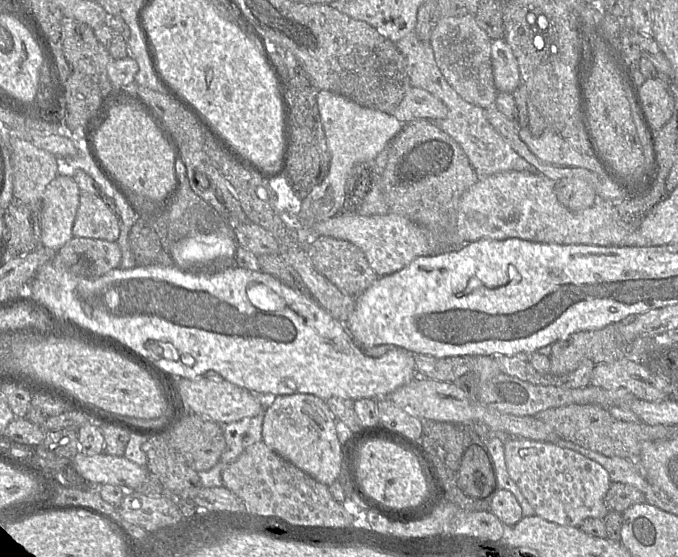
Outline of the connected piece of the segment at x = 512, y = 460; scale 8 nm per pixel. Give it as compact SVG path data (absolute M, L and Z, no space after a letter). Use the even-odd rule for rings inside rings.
M517 437L504 438L504 457L509 477L540 518L579 527L586 518L604 519L608 514L605 495L611 480L597 462L552 443Z

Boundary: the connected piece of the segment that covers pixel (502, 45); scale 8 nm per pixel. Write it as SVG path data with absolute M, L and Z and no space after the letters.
M504 38L491 42L491 60L498 92L513 93L521 85L517 60Z

